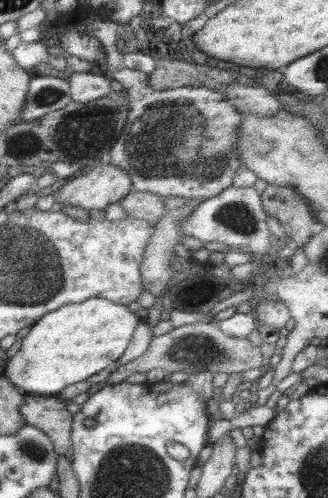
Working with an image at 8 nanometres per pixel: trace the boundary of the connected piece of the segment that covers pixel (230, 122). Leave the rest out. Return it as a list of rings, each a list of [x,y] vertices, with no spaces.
[[[65,31],[57,35],[57,45],[71,55],[94,61],[100,67],[107,70],[110,78],[117,81],[127,93],[129,109],[127,119],[108,151],[109,165],[114,165],[125,171],[131,180],[130,191],[147,191],[163,197],[183,197],[189,199],[209,199],[232,185],[238,167],[242,167],[241,158],[238,156],[234,143],[241,116],[235,111],[235,107],[227,101],[225,95],[217,93],[217,90],[206,87],[165,88],[156,90],[150,86],[148,75],[136,69],[126,67],[115,70],[106,64],[105,52],[101,43],[95,37],[89,37],[83,32]]]

